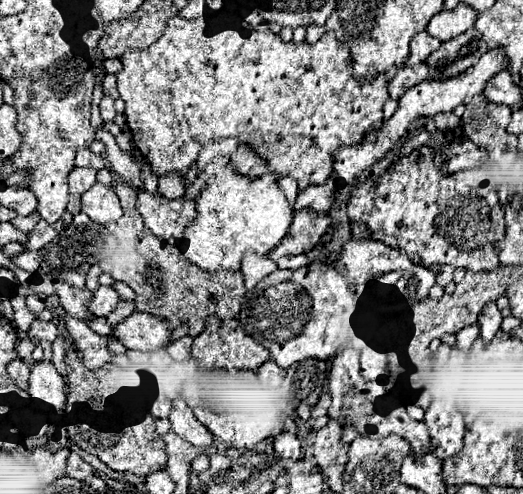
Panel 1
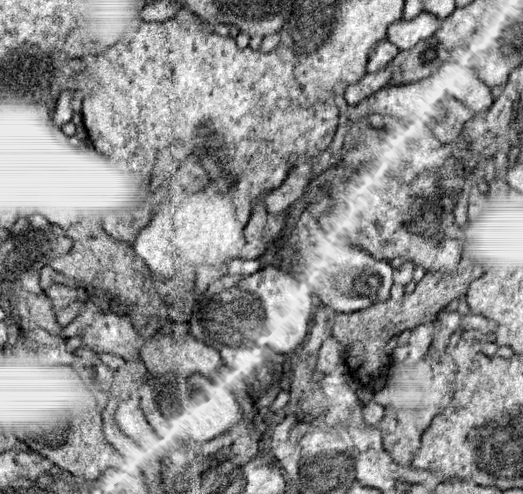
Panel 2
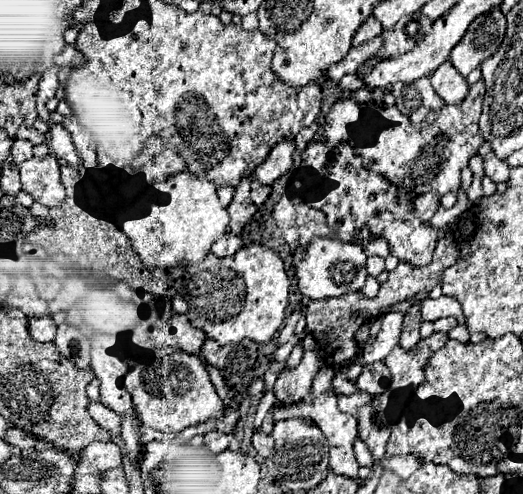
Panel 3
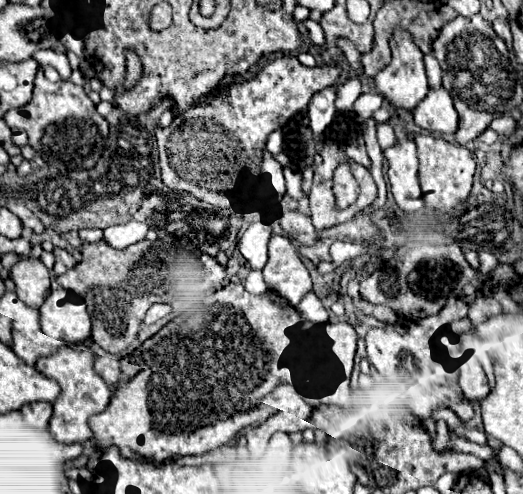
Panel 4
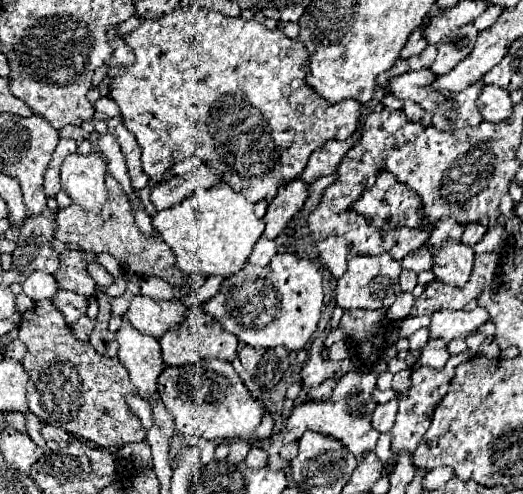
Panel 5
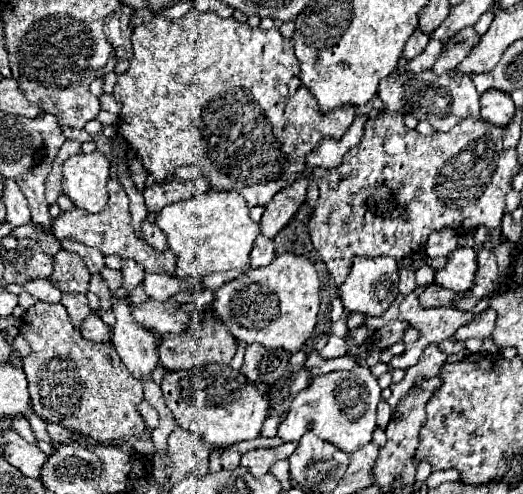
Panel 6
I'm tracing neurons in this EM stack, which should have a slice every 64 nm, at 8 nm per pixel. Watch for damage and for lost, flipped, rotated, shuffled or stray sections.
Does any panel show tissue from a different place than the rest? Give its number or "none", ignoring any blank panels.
4

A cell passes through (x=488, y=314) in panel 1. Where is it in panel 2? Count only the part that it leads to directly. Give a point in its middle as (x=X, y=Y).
(x=444, y=327)

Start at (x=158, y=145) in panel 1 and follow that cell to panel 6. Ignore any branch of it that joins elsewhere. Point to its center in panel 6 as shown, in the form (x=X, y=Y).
(x=209, y=92)

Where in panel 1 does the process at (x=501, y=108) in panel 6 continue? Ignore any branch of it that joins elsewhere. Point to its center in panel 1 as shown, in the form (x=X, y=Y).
(x=501, y=90)

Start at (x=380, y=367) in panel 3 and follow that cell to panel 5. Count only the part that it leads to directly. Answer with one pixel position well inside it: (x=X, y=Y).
(x=402, y=380)

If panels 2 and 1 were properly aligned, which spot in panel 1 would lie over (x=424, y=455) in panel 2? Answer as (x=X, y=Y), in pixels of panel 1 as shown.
(x=466, y=458)

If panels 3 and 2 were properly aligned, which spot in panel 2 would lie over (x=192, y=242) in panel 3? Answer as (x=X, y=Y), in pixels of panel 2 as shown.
(x=208, y=266)

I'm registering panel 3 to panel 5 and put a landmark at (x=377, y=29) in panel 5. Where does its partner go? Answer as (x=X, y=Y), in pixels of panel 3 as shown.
(x=331, y=18)

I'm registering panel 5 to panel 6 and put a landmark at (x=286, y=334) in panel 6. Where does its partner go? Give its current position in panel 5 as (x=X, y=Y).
(x=286, y=334)

